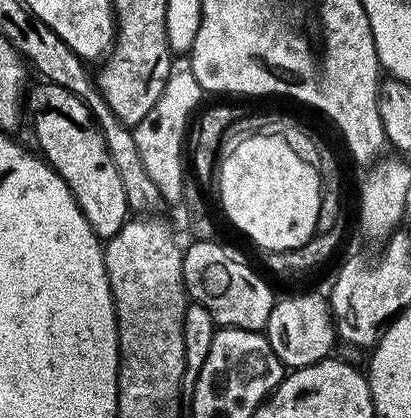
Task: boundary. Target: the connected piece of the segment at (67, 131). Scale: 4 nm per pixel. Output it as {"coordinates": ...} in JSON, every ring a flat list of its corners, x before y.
{"coordinates":[[49,82,38,83,25,97,24,112,27,117,30,115,31,126,38,128,41,155,64,178,94,233,99,238,114,236,126,224,131,209,104,134,82,99,70,98,67,104,58,104,67,98,66,88]]}

